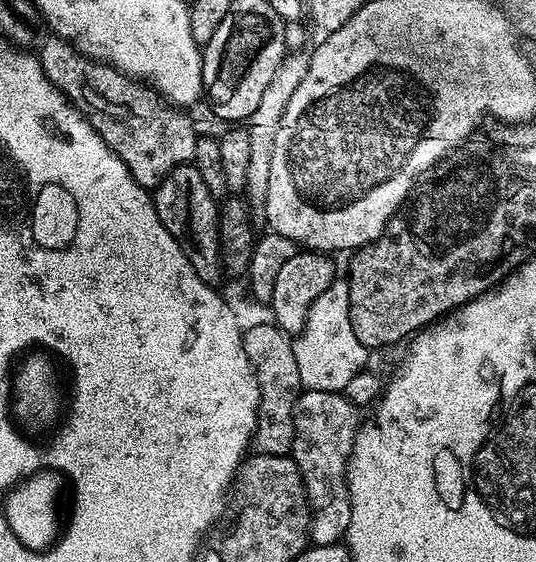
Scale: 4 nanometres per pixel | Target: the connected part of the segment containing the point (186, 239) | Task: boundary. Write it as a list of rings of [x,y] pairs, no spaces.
[[[193,163],[176,166],[172,172],[162,179],[152,193],[154,199],[154,210],[160,217],[160,223],[182,244],[184,255],[188,263],[192,263],[192,271],[200,279],[204,279],[206,285],[217,286],[218,280],[223,280],[224,270],[222,268],[222,257],[218,253],[218,211],[219,202],[210,196],[204,179],[200,179],[200,171]]]

